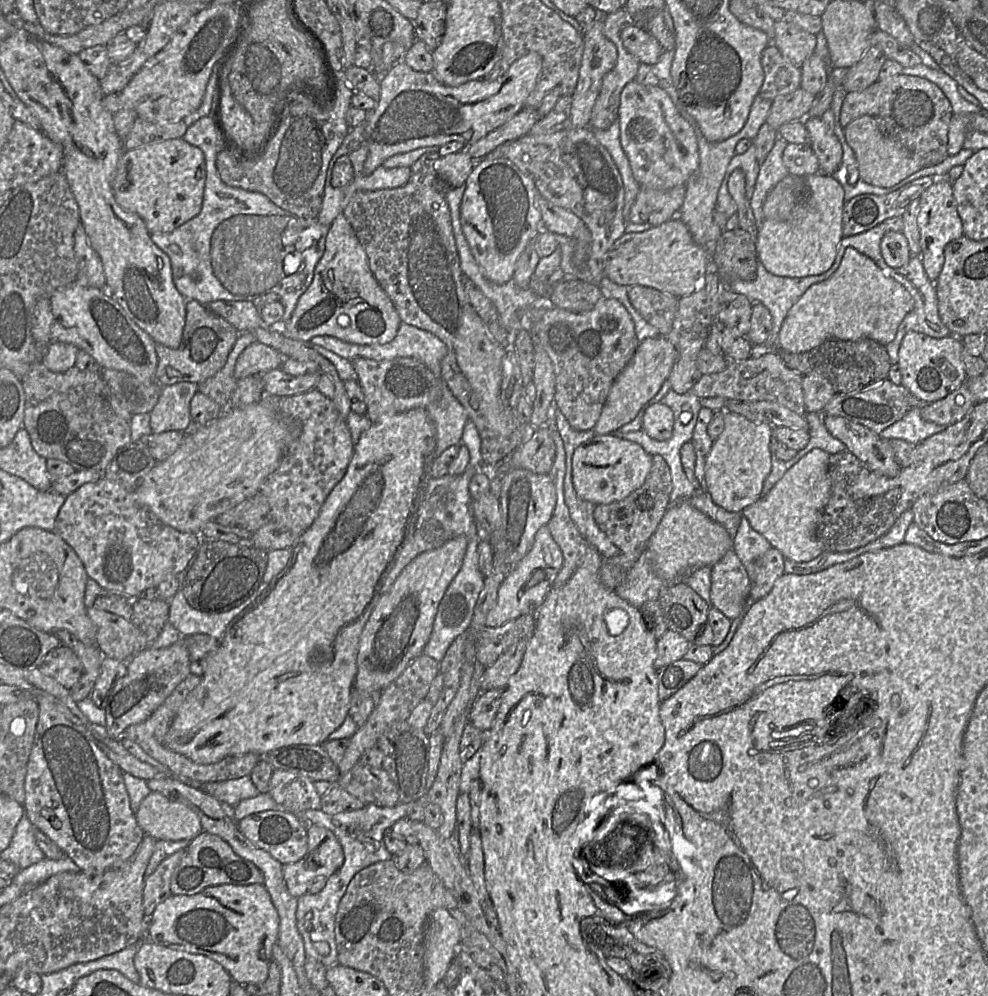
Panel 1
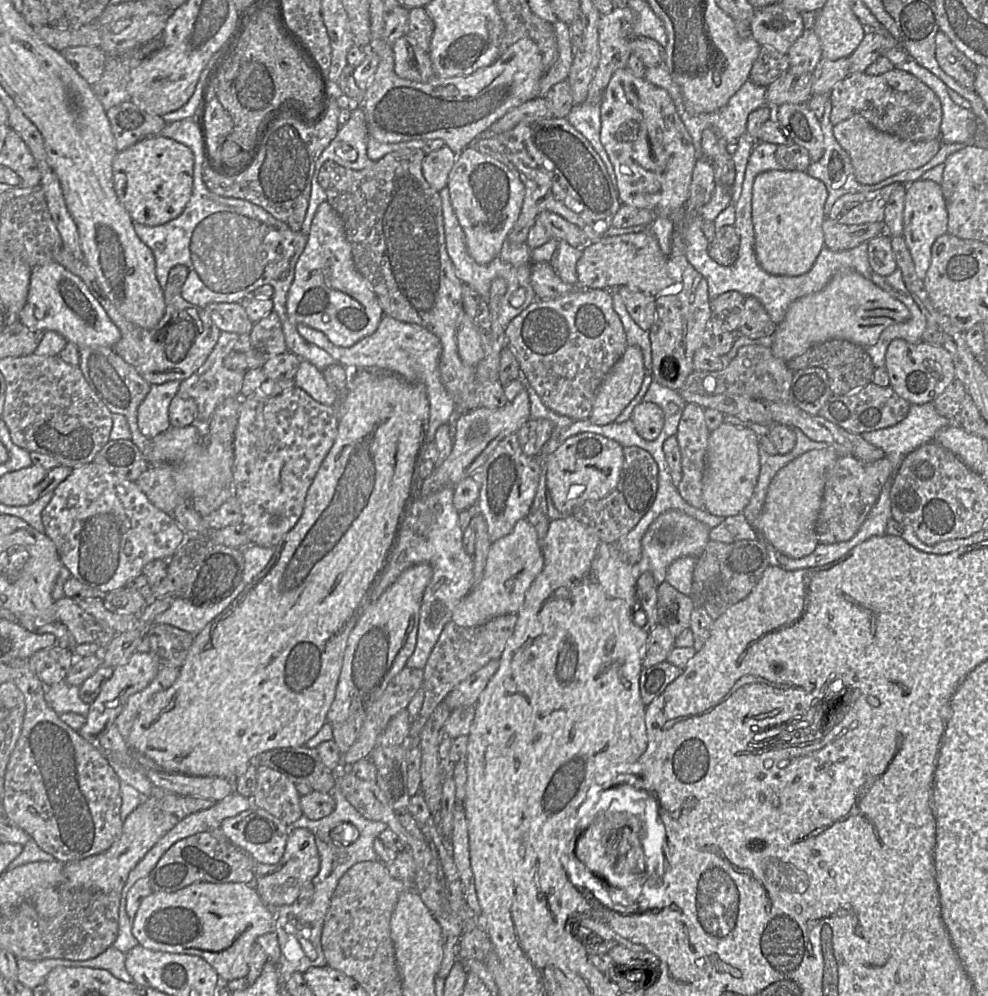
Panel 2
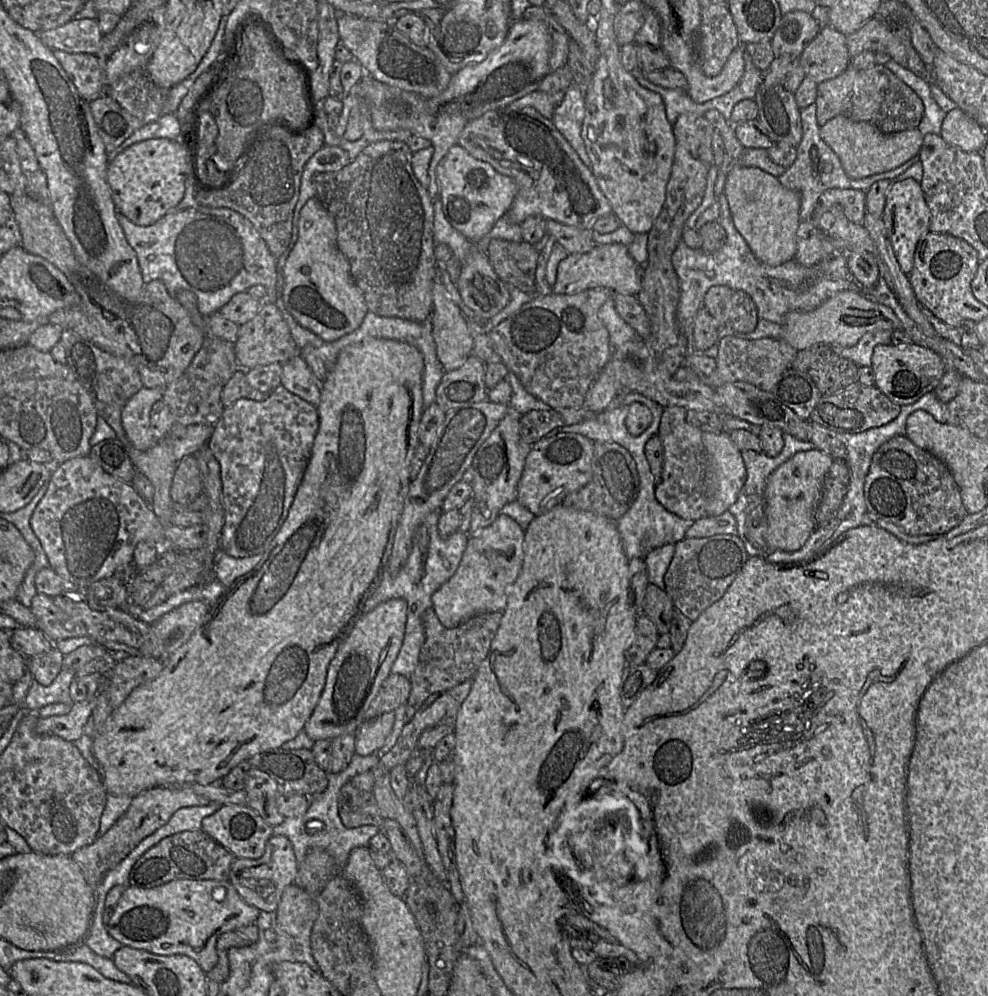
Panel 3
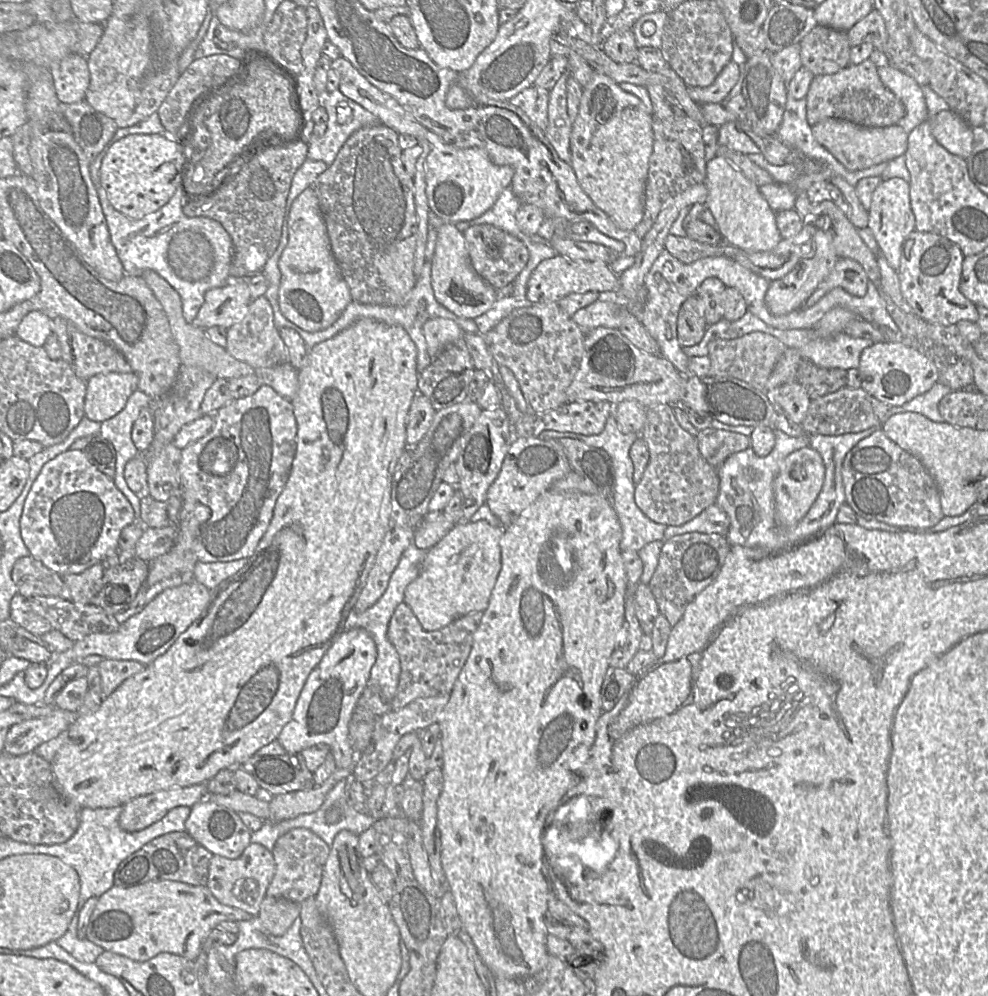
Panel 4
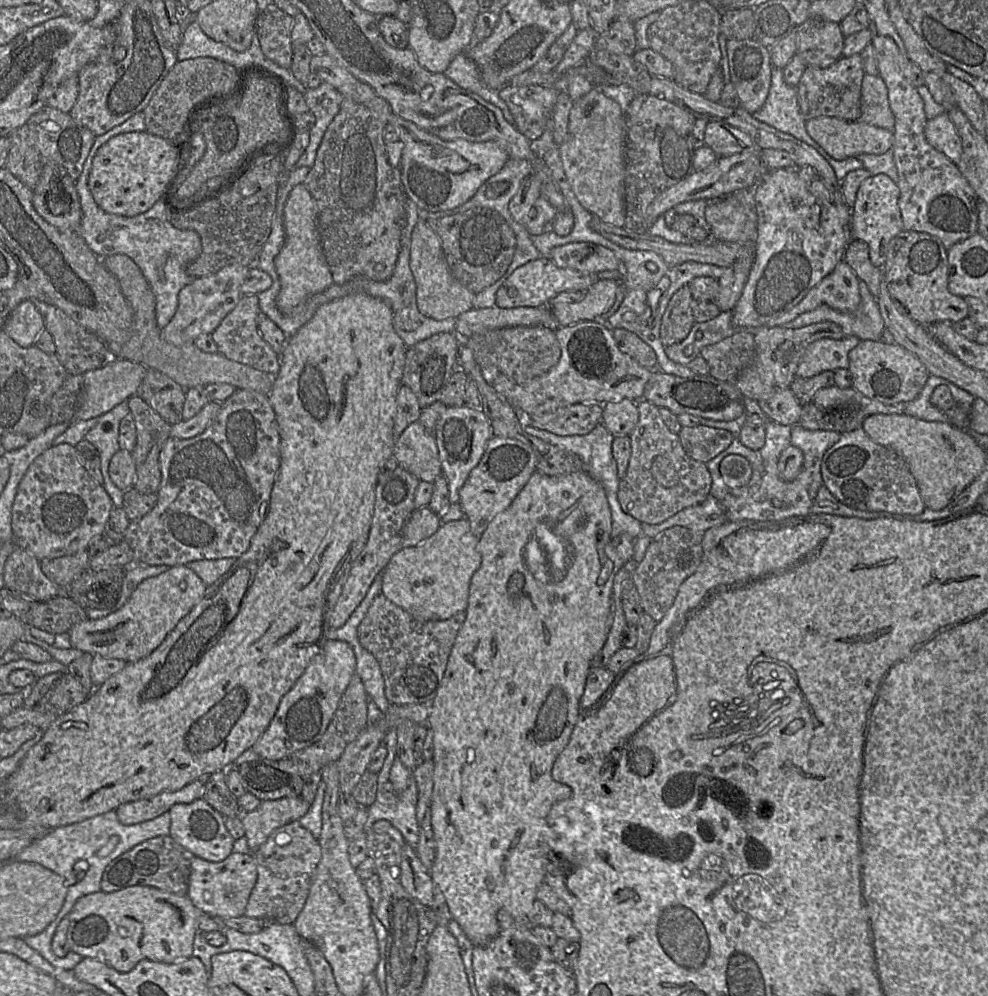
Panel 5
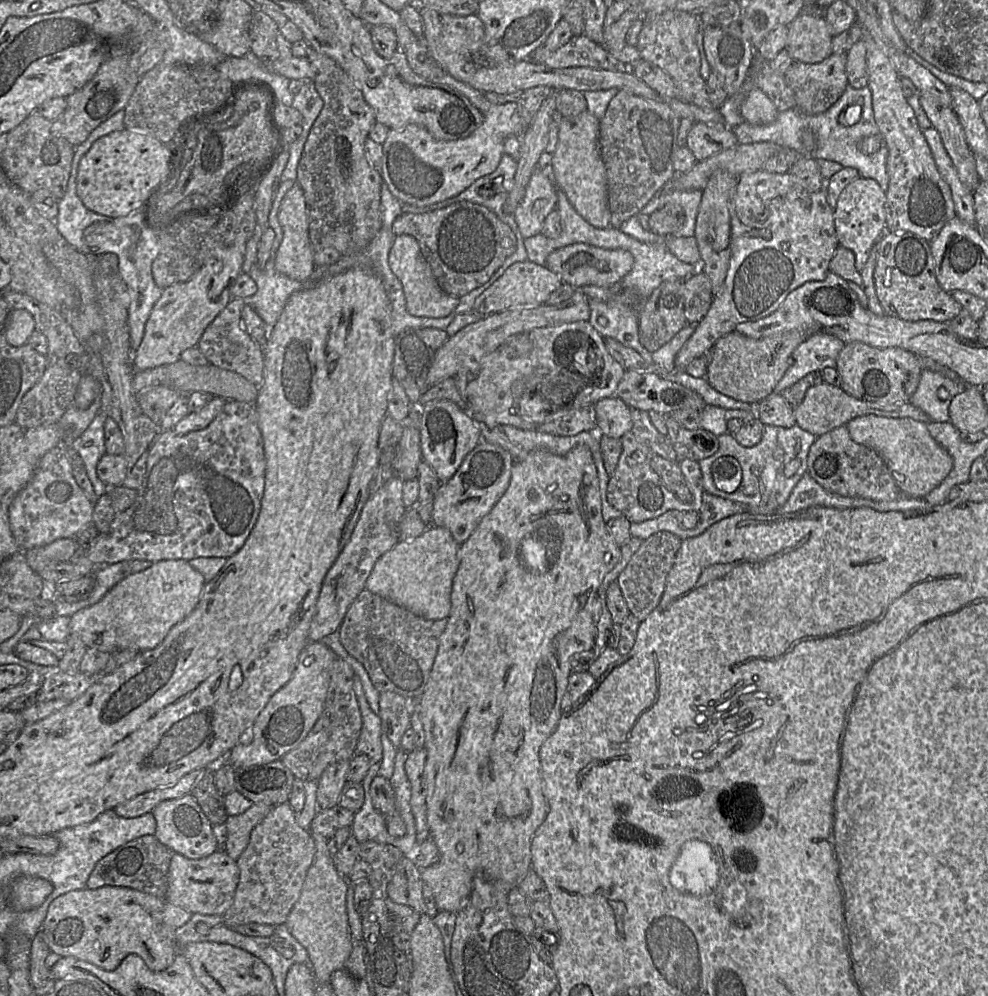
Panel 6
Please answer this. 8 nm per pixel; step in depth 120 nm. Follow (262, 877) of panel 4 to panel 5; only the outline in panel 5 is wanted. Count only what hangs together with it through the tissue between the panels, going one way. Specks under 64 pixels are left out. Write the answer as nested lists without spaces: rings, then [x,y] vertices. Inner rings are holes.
[[[232,852],[226,859],[210,862],[198,857],[191,860],[187,896],[195,907],[213,918],[245,916],[250,894],[257,882],[257,864],[253,853]]]

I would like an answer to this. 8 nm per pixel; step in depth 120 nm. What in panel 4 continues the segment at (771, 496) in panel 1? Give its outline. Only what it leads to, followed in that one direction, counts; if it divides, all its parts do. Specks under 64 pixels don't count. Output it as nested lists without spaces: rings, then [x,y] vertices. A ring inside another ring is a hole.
[[[810,446],[793,451],[784,459],[773,483],[775,519],[780,527],[793,527],[806,516],[821,492],[824,478],[823,459],[819,452]]]

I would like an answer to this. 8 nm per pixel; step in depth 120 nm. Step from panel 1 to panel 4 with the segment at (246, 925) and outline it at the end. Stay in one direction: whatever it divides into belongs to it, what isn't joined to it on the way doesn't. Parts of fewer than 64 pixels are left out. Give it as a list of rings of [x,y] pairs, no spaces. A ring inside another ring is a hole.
[[[163,880],[123,888],[113,886],[102,894],[85,931],[85,937],[104,951],[126,956],[137,962],[145,962],[162,954],[170,953],[195,961],[203,950],[203,943],[212,930],[224,921],[246,921],[252,915],[244,910],[227,906],[219,902],[207,886],[194,886],[184,882]]]

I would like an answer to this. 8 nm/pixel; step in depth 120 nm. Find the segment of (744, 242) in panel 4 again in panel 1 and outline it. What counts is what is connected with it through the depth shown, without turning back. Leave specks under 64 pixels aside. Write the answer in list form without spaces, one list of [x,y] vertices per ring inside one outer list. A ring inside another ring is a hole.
[[[816,173],[805,176],[809,197],[805,206],[787,221],[764,219],[755,239],[758,260],[767,271],[780,277],[819,275],[835,262],[843,235],[843,186],[832,176]]]

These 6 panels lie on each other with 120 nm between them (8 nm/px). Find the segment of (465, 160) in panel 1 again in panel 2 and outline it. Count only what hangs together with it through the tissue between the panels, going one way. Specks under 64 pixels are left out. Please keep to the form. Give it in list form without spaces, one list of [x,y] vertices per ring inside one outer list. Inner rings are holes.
[[[447,146],[426,154],[422,162],[422,172],[434,190],[439,191],[447,186],[456,158],[457,154]]]

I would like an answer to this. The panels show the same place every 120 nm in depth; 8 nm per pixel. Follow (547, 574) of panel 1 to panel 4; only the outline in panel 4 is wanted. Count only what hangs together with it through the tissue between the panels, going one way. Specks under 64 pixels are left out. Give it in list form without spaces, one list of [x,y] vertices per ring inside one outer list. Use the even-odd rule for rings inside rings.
[[[486,520],[463,521],[454,527],[433,547],[427,550],[419,576],[405,589],[404,602],[428,631],[440,630],[459,617],[484,611],[501,570],[500,539],[504,527],[491,525]]]

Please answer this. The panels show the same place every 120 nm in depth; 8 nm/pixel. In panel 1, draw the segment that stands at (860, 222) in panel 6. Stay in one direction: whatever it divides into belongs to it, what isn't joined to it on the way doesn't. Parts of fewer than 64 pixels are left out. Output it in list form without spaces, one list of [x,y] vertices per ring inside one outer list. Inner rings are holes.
[[[939,182],[931,185],[921,194],[921,196],[918,199],[918,203],[919,203],[918,225],[920,229],[921,252],[920,254],[913,256],[919,257],[921,259],[927,276],[929,277],[930,280],[935,282],[939,277],[944,265],[945,246],[949,242],[964,236],[962,221],[958,215],[957,205],[953,195],[952,185],[949,182]]]

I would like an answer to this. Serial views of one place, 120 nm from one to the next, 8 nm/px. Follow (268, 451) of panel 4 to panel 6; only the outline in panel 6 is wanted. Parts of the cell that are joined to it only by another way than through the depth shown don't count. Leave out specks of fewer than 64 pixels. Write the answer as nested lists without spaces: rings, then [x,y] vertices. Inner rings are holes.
[[[226,400],[226,405],[222,411],[207,428],[187,434],[177,434],[173,430],[169,430],[162,432],[157,437],[149,450],[146,472],[142,485],[137,490],[137,497],[134,503],[127,510],[115,515],[109,532],[99,533],[88,545],[80,547],[79,555],[84,555],[95,564],[113,564],[127,560],[145,560],[155,563],[163,560],[178,559],[188,561],[199,557],[229,558],[242,548],[257,522],[265,489],[265,471],[266,459],[255,404]]]

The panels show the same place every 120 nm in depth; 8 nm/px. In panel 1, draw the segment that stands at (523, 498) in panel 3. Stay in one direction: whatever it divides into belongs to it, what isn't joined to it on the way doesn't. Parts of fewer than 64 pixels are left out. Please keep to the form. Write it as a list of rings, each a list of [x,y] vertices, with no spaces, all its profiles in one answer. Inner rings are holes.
[[[613,434],[597,435],[573,452],[571,467],[576,494],[596,505],[622,500],[643,485],[652,468],[652,458],[638,443]]]

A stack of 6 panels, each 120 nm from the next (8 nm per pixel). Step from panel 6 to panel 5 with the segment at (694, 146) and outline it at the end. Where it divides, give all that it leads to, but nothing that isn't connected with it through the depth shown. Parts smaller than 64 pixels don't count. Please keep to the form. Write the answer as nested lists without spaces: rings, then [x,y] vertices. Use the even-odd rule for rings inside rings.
[[[708,121],[704,131],[704,146],[711,148],[718,157],[757,149],[751,137],[741,130],[719,121]]]

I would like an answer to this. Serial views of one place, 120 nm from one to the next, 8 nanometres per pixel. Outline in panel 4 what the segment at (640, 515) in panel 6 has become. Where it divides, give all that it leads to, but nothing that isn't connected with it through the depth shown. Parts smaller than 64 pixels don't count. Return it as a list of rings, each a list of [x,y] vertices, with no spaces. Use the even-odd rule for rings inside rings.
[[[659,404],[647,408],[640,437],[648,446],[650,458],[640,482],[636,484],[634,499],[649,519],[665,526],[682,525],[716,503],[719,494],[717,468],[701,455],[696,436],[680,426],[673,405]]]

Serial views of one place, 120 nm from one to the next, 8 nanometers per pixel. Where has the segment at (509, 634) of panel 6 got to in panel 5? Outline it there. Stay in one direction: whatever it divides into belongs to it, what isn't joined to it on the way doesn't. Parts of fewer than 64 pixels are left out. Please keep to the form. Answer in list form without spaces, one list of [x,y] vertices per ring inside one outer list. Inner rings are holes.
[[[535,471],[532,476],[530,477],[529,481],[526,485],[521,489],[518,495],[515,497],[513,502],[510,506],[505,509],[504,511],[497,514],[487,525],[485,530],[479,536],[479,541],[477,545],[477,549],[481,554],[481,565],[473,574],[470,587],[469,587],[469,597],[468,597],[468,605],[465,612],[465,620],[457,634],[455,642],[453,644],[451,653],[449,655],[449,659],[447,662],[447,666],[445,669],[444,677],[440,686],[440,689],[432,701],[430,706],[430,713],[426,725],[429,727],[429,730],[433,734],[433,758],[432,762],[434,765],[433,770],[433,792],[431,798],[431,825],[434,833],[434,839],[436,843],[436,857],[435,861],[430,869],[431,878],[436,886],[439,889],[449,906],[450,912],[453,916],[453,919],[461,926],[469,940],[473,943],[474,946],[485,946],[489,942],[491,942],[499,933],[500,925],[497,919],[497,913],[499,910],[504,910],[508,912],[514,920],[518,923],[526,925],[530,927],[530,924],[527,922],[528,914],[533,906],[534,901],[536,898],[536,893],[538,887],[544,882],[546,866],[548,859],[554,858],[554,852],[550,848],[547,843],[547,819],[549,813],[553,806],[555,806],[558,802],[563,801],[567,797],[571,795],[571,789],[569,786],[556,782],[551,775],[552,766],[557,759],[558,755],[561,751],[565,748],[573,729],[577,723],[579,714],[583,709],[580,705],[580,700],[584,693],[585,683],[587,676],[591,670],[590,662],[594,656],[598,656],[599,652],[604,648],[606,645],[606,641],[609,635],[609,632],[612,628],[612,624],[614,623],[614,612],[615,612],[615,595],[612,592],[613,589],[613,581],[614,577],[620,568],[624,565],[623,561],[619,558],[618,554],[616,553],[614,547],[611,543],[611,532],[612,532],[612,518],[611,518],[611,511],[607,501],[607,497],[605,491],[601,484],[595,480],[591,475],[584,471],[578,471],[566,475],[560,476],[547,476],[538,471]]]

